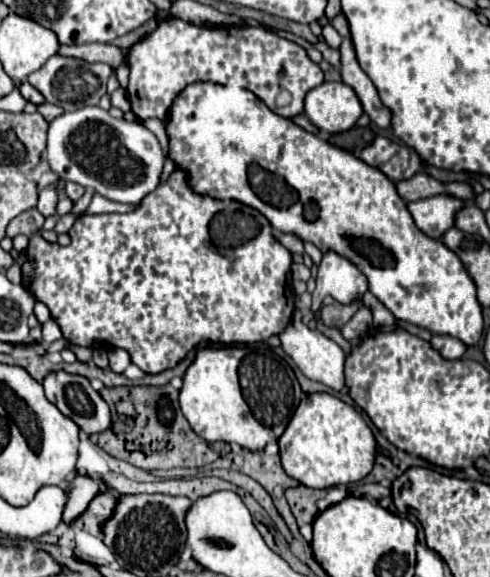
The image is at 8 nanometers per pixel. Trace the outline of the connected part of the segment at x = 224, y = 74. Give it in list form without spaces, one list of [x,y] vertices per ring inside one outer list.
[[[168,17],[158,23],[156,31],[144,37],[142,41],[134,43],[128,59],[130,67],[130,83],[126,87],[126,93],[132,103],[132,113],[138,119],[160,119],[166,127],[170,123],[170,109],[174,103],[174,97],[182,93],[182,89],[196,81],[210,81],[220,85],[236,85],[242,89],[252,91],[258,99],[266,103],[270,111],[274,111],[280,117],[292,119],[296,115],[304,113],[304,97],[310,89],[324,83],[322,69],[308,57],[308,53],[296,45],[294,41],[282,39],[276,33],[270,33],[262,27],[250,27],[250,25],[194,25],[188,21],[182,21],[178,17]]]

